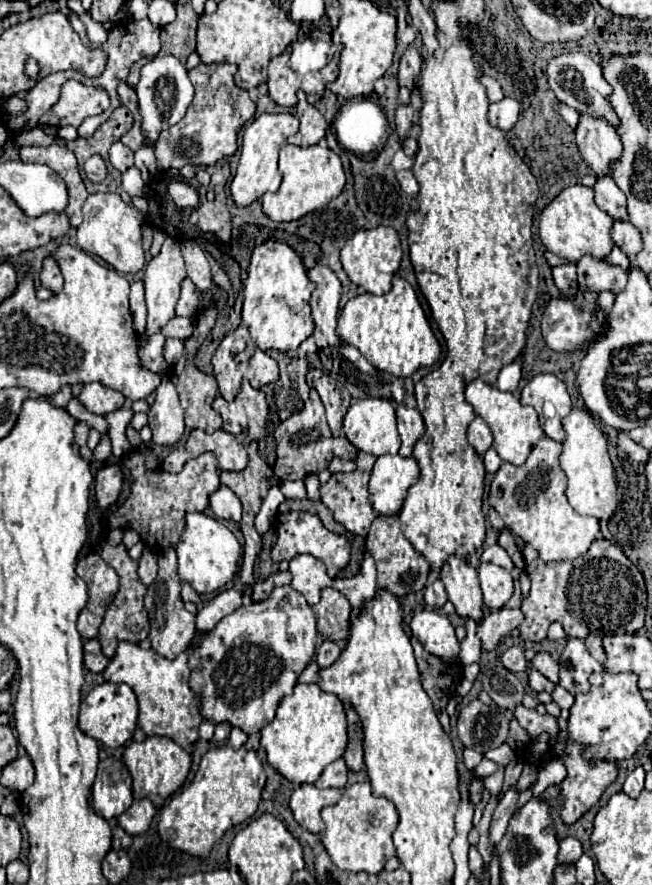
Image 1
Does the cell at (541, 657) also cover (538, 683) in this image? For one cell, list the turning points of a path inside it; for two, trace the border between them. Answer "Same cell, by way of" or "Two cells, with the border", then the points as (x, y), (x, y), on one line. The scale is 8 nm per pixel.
Two cells, with the border (530, 667), (537, 669), (547, 679), (557, 684)

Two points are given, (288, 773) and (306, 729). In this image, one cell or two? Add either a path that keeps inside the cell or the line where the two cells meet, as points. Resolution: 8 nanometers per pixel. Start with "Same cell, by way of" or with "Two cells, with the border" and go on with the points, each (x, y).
Same cell, by way of (293, 750)

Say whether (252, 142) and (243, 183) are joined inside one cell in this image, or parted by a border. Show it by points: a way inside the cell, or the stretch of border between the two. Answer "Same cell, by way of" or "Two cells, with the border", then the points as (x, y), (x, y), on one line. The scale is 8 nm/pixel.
Same cell, by way of (250, 163)

